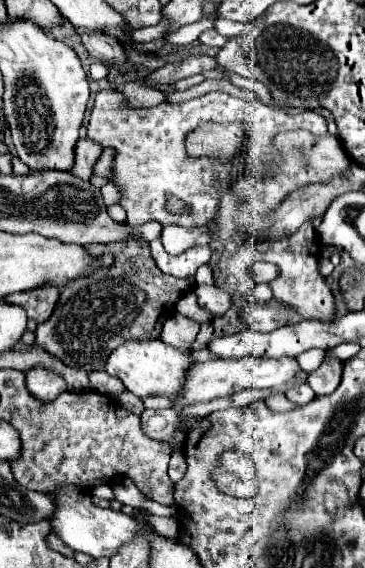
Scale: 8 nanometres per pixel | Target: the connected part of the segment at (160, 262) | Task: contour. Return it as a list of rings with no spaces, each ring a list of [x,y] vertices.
[[[161,238],[150,243],[150,253],[157,267],[173,277],[191,277],[201,265],[209,263],[211,259],[209,247],[191,247],[179,255],[169,255],[161,243]]]

